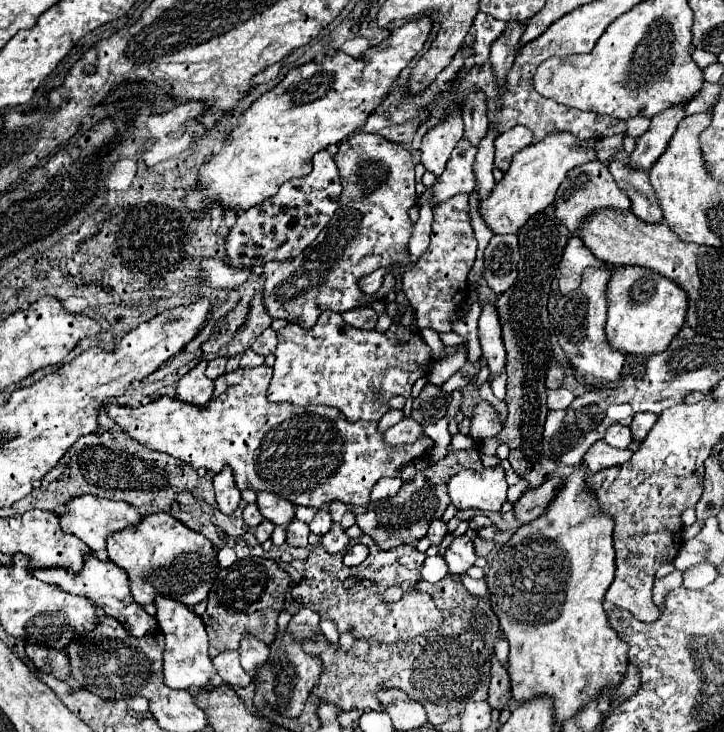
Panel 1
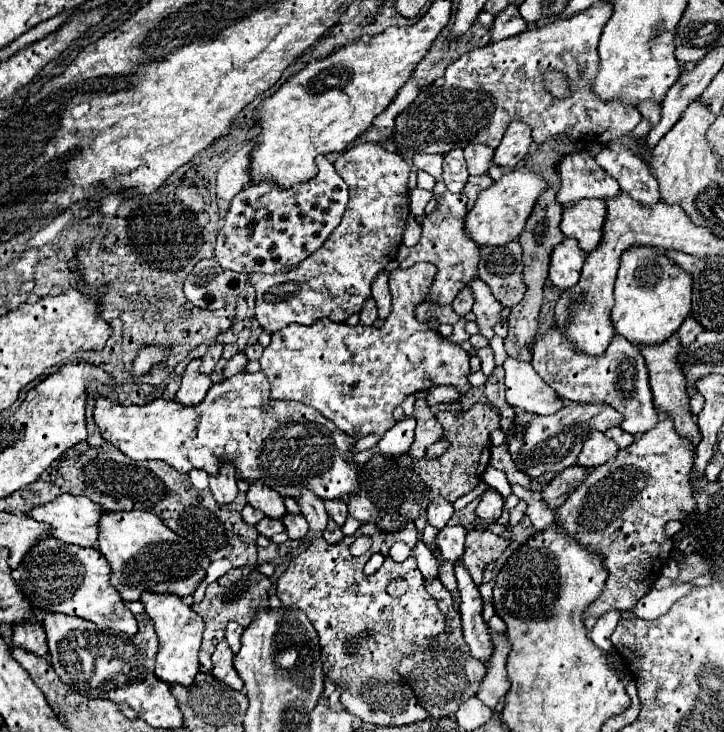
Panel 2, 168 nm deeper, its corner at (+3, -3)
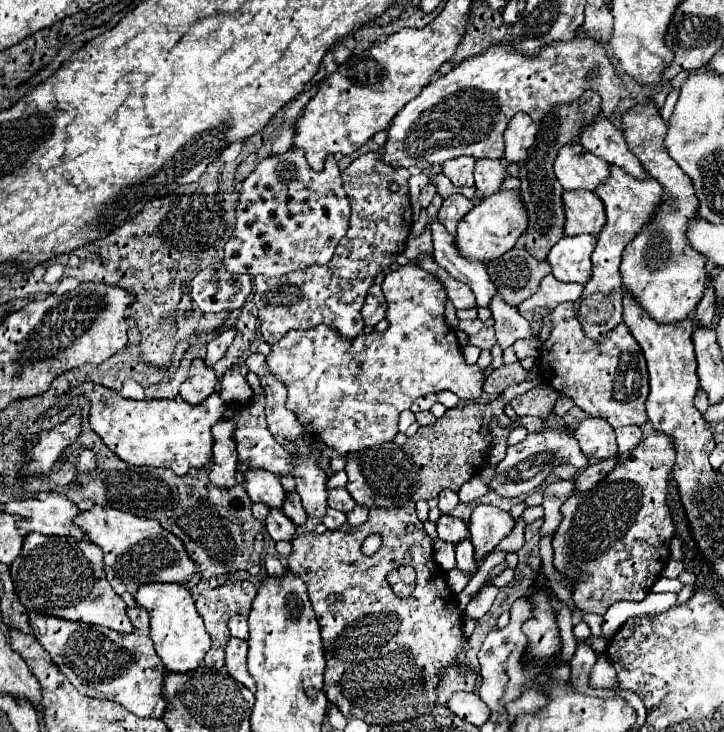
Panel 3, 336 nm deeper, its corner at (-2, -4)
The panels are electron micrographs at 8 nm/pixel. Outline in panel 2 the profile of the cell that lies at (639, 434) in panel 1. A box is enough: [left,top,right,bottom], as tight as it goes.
[532,328,658,436]

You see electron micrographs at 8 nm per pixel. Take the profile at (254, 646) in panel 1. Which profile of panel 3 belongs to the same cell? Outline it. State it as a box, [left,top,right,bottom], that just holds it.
[229,615,249,639]

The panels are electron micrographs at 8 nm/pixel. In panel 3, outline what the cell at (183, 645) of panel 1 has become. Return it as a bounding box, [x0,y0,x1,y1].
[135,585,209,673]

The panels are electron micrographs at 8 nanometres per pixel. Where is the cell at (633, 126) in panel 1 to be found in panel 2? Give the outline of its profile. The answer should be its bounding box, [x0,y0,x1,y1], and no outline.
[638,102,660,126]

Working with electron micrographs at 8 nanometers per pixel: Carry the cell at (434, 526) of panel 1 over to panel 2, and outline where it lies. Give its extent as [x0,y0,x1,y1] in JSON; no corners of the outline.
[428,498,454,530]

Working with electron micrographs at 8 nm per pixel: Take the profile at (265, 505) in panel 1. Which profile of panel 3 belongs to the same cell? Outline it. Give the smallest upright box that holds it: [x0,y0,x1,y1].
[245,469,285,507]

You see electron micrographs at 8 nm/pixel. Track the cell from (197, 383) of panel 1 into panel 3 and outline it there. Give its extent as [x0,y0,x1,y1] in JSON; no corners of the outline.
[179,359,217,405]

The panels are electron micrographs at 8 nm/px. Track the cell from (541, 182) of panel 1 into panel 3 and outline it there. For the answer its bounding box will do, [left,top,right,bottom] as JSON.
[455,191,529,263]

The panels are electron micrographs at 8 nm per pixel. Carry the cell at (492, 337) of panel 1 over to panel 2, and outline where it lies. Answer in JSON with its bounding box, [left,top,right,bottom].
[470,280,504,340]

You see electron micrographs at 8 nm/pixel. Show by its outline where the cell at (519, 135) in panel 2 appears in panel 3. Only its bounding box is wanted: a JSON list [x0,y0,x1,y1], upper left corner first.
[505,113,537,163]

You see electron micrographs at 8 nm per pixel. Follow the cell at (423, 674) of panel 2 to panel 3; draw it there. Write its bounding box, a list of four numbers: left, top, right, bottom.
[437,653,479,705]

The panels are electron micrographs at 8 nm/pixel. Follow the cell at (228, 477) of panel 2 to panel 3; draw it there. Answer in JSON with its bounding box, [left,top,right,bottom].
[209,421,237,489]

